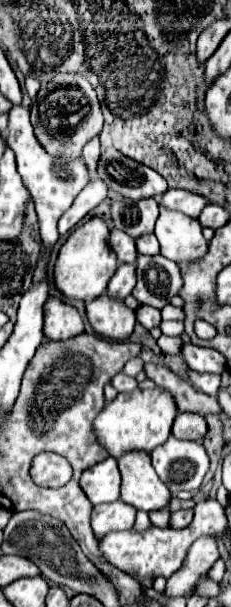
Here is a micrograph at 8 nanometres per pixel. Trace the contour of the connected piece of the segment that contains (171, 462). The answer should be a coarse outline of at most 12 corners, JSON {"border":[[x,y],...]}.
{"border":[[175,436],[151,452],[171,494],[197,490],[209,470],[201,442]]}

